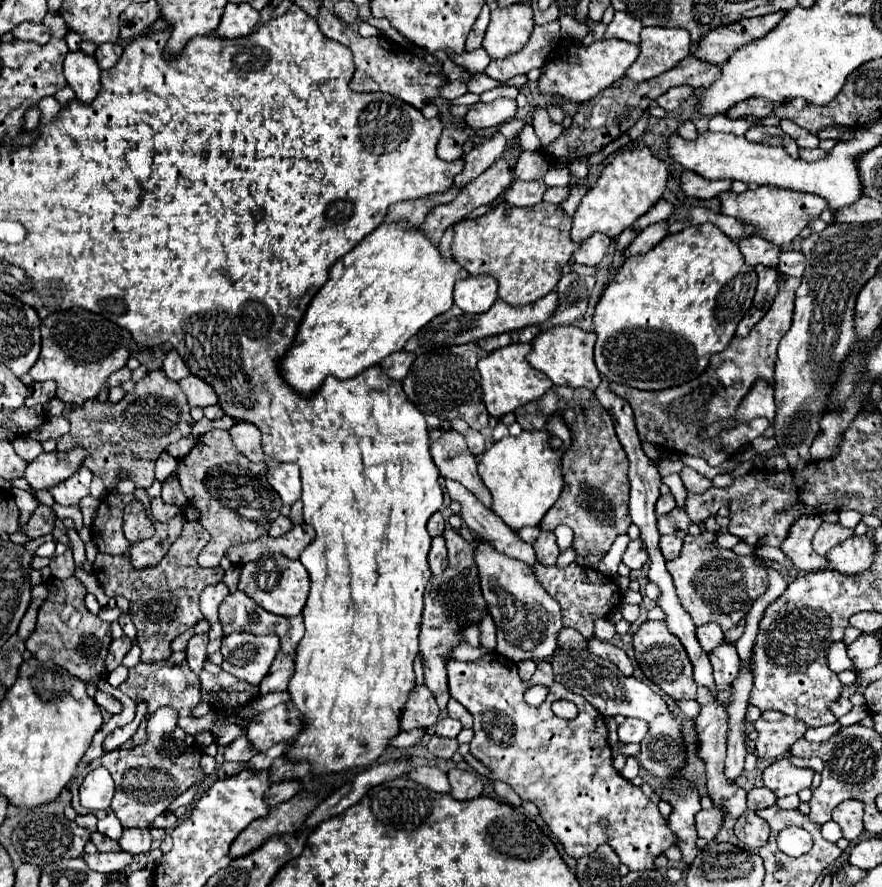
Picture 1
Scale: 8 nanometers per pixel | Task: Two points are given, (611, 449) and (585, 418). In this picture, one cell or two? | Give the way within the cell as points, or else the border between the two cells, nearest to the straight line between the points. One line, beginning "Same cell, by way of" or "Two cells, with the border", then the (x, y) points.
Same cell, by way of (595, 435)

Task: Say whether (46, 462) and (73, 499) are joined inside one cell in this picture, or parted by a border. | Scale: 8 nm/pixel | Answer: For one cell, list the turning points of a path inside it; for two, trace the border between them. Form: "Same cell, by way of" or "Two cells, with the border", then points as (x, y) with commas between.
Two cells, with the border (49, 490), (51, 487), (72, 477), (84, 466)

